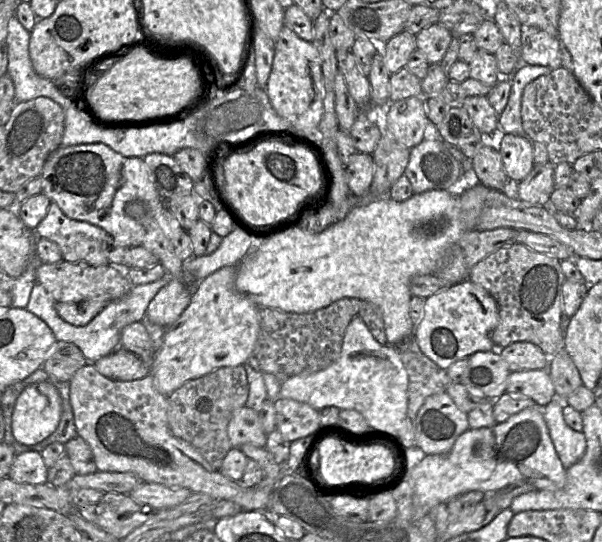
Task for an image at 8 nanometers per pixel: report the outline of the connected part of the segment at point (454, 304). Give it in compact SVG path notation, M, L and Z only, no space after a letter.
M467 279L426 298L424 317L415 328L414 337L421 351L440 368L447 370L456 361L469 358L476 352L496 349L492 332L498 322L495 299L483 287Z

